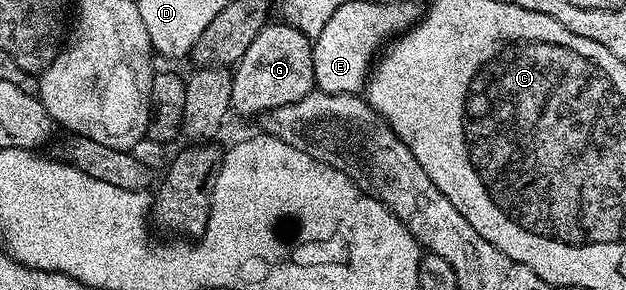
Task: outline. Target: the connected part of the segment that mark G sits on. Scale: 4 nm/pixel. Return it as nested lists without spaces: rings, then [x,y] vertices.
[[[285,22],[267,23],[266,27],[252,38],[248,50],[237,61],[232,75],[230,107],[237,112],[265,114],[288,102],[298,102],[315,87],[314,49],[311,37]]]

